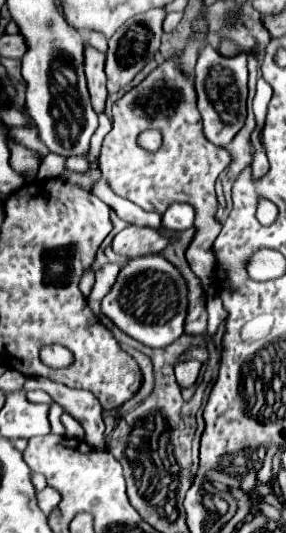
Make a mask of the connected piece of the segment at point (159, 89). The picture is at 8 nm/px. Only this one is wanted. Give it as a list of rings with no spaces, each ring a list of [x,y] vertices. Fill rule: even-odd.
[[[173,61],[159,65],[141,85],[133,87],[113,105],[113,129],[105,135],[99,157],[103,179],[113,193],[135,201],[143,211],[163,213],[171,203],[187,203],[195,209],[195,237],[185,257],[191,271],[205,285],[211,283],[215,271],[211,243],[221,231],[221,223],[215,219],[215,179],[229,161],[229,153],[223,147],[211,145],[203,135],[199,111],[195,107],[193,77],[183,79]],[[147,127],[155,127],[163,133],[163,145],[157,153],[147,153],[135,145],[135,135]]]

